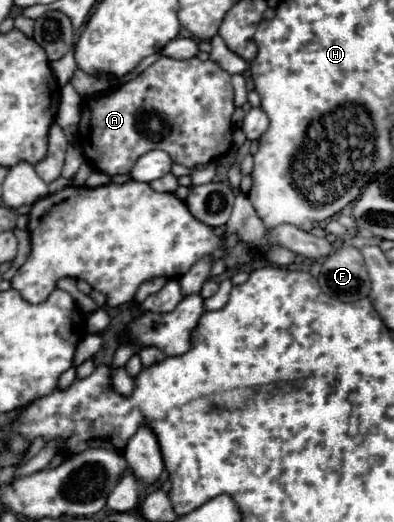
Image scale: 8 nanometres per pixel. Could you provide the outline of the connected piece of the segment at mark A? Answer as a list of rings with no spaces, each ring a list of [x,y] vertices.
[[[160,57],[156,63],[152,63],[144,73],[140,73],[136,79],[120,85],[118,89],[106,93],[106,95],[100,95],[98,99],[88,99],[82,107],[82,115],[80,115],[80,125],[78,125],[78,145],[82,147],[84,151],[84,157],[90,161],[90,165],[94,169],[98,169],[100,173],[106,173],[106,175],[118,175],[118,173],[128,173],[132,171],[134,163],[138,161],[138,157],[142,157],[144,153],[152,151],[152,149],[160,149],[160,151],[166,151],[174,163],[180,163],[188,169],[192,167],[198,167],[198,165],[206,165],[214,159],[218,159],[220,155],[228,153],[232,149],[232,121],[230,121],[230,115],[234,113],[234,91],[232,91],[232,83],[230,83],[230,73],[226,73],[224,69],[220,69],[214,61],[202,61],[198,57],[192,57],[192,59],[186,59],[186,61],[178,61],[178,59],[168,59],[168,57]]]

